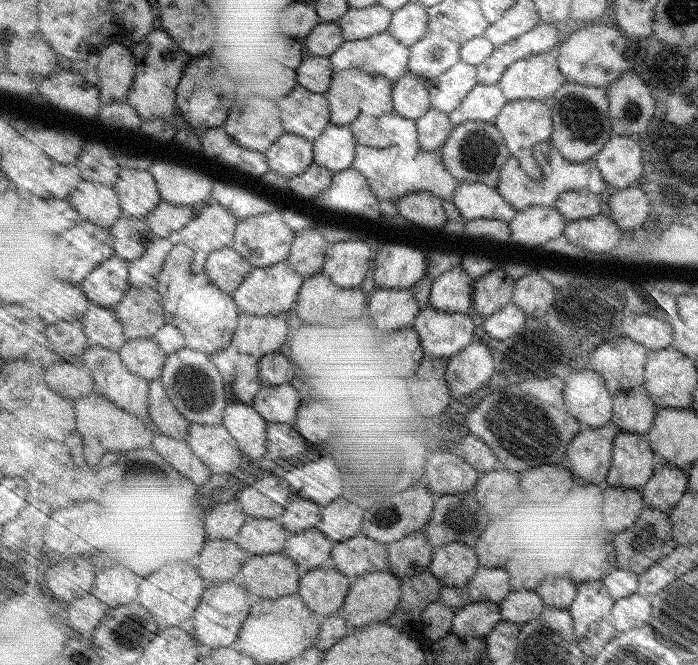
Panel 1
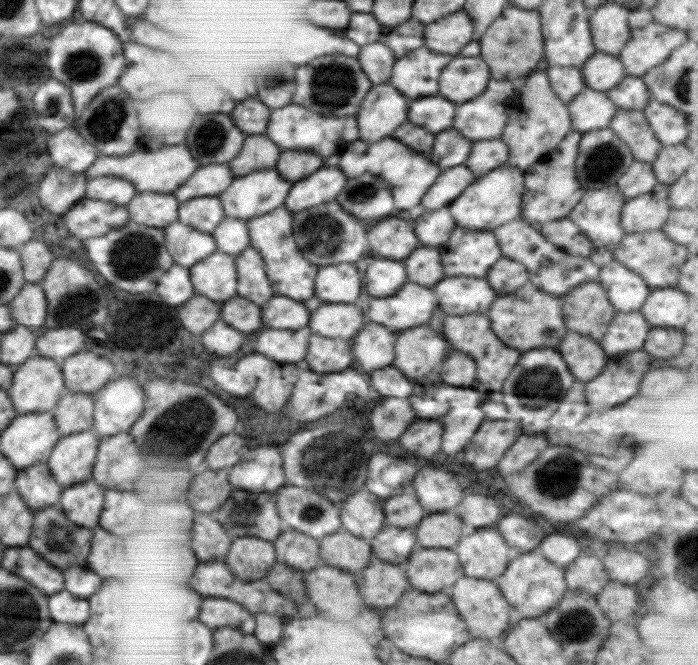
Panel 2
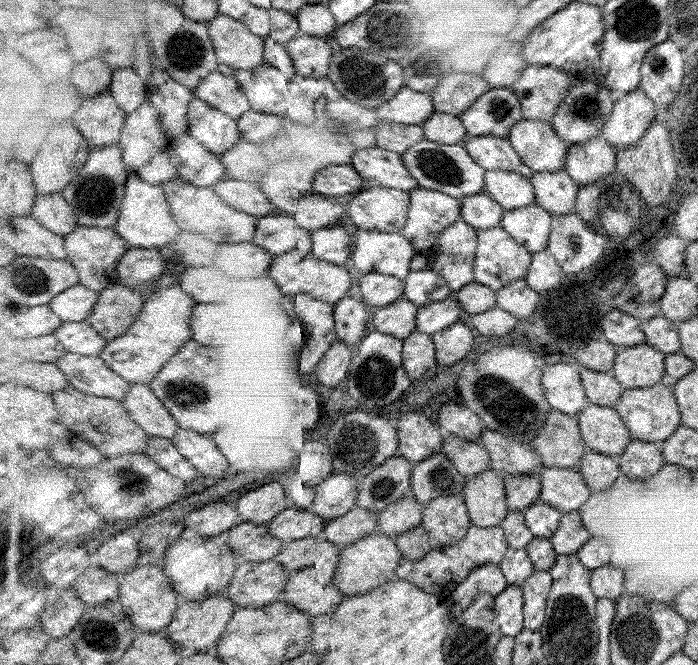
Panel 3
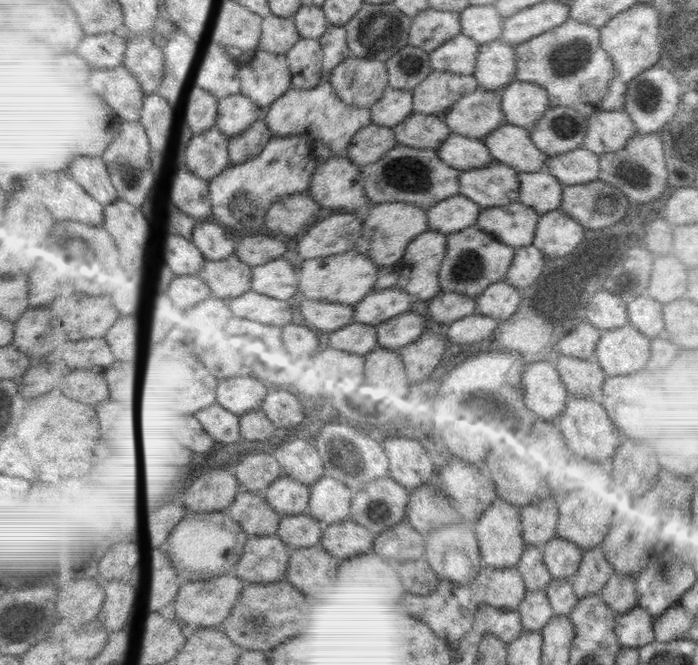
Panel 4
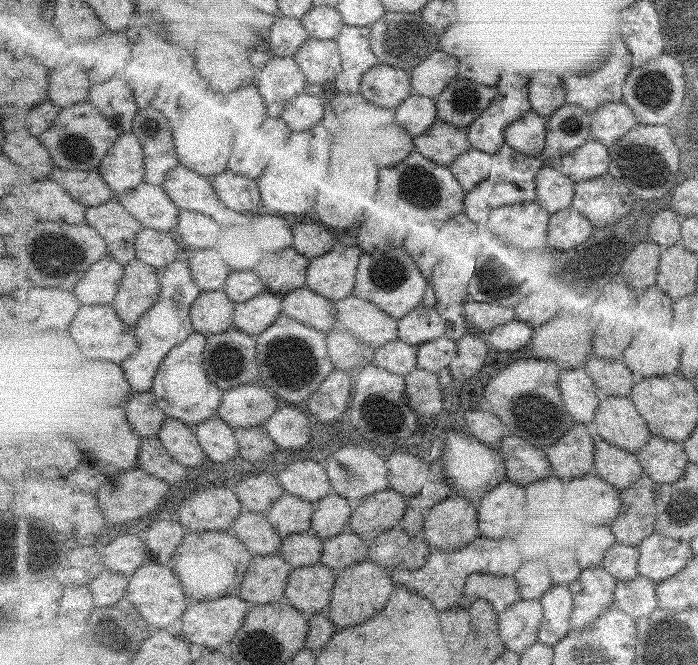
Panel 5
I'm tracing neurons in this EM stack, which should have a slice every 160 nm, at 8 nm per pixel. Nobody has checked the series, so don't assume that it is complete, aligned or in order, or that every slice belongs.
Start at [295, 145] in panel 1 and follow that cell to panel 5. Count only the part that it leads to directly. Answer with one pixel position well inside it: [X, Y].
[248, 111]

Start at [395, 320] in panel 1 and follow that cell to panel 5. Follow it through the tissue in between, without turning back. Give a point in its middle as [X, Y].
[376, 327]

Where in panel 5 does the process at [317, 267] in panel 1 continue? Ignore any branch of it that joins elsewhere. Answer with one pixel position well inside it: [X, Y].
[284, 272]

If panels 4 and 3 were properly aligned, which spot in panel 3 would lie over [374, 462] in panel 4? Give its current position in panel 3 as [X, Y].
[381, 442]

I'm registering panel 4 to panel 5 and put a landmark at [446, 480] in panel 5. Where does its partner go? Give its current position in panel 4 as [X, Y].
[438, 497]

